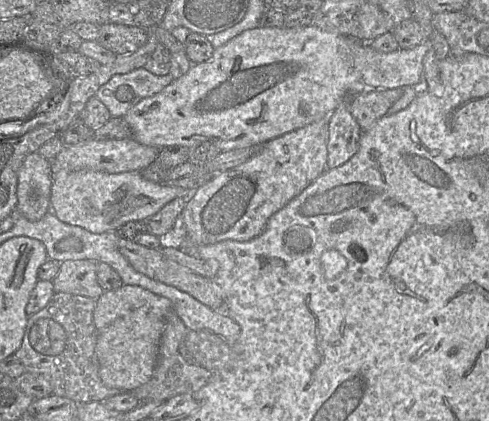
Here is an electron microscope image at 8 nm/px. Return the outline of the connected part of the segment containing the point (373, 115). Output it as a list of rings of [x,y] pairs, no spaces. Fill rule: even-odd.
[[[401,88],[367,90],[350,97],[350,111],[362,131],[370,129],[385,116],[389,108],[400,98]]]

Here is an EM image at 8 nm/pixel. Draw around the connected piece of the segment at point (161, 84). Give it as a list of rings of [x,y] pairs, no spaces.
[[[141,67],[125,74],[114,75],[97,90],[95,96],[107,107],[112,117],[124,117],[141,99],[159,93],[173,80],[170,74],[158,76]]]

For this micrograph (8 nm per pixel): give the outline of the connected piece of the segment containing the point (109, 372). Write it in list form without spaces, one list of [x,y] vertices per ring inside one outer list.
[[[122,285],[104,292],[93,313],[97,329],[95,353],[102,382],[120,391],[132,392],[147,383],[156,366],[166,317],[174,310],[172,302],[140,286]]]

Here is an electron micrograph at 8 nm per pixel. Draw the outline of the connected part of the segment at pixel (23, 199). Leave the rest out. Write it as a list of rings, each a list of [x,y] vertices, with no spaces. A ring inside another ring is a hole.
[[[38,152],[29,154],[23,161],[18,172],[16,210],[29,221],[40,220],[50,211],[52,171],[50,161]]]

